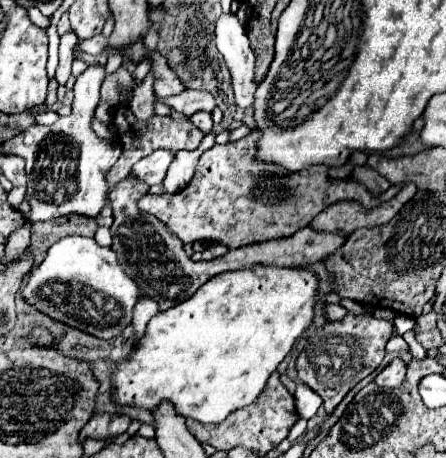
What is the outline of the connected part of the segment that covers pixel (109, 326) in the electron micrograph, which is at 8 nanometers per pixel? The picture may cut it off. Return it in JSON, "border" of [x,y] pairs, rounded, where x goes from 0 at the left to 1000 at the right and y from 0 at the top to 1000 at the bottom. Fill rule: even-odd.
{"border":[[[146,515],[141,524],[123,528],[105,546],[101,568],[70,590],[61,620],[52,620],[47,629],[47,651],[61,655],[70,668],[83,664],[83,655],[92,655],[92,629],[101,629],[101,620],[191,620],[191,629],[209,629],[209,638],[226,638],[235,655],[253,655],[253,672],[262,672],[271,690],[235,690],[226,707],[217,707],[217,699],[146,699],[146,681],[137,681],[137,672],[119,672],[119,664],[110,664],[110,672],[92,681],[128,703],[164,712],[182,725],[200,725],[204,734],[217,734],[226,742],[249,742],[267,734],[294,707],[298,664],[307,664],[307,655],[316,651],[316,633],[307,629],[307,616],[298,616],[298,607],[289,607],[271,590],[262,572],[262,555],[249,541],[231,541],[209,520],[191,520],[191,515]]]}

